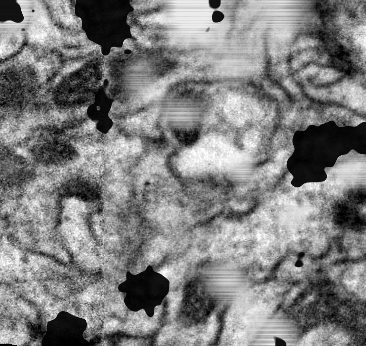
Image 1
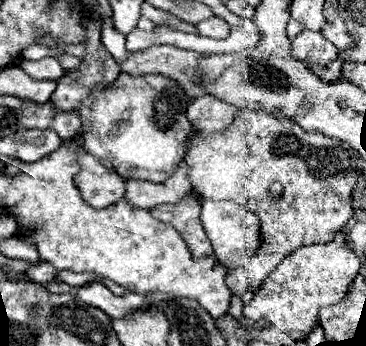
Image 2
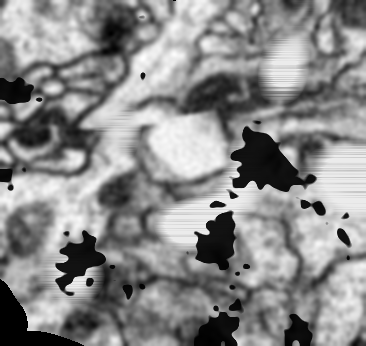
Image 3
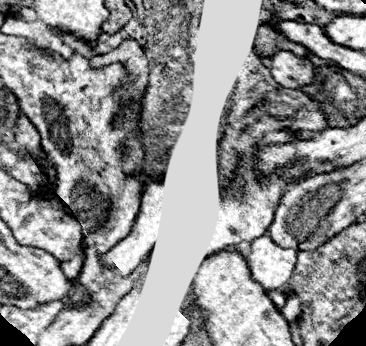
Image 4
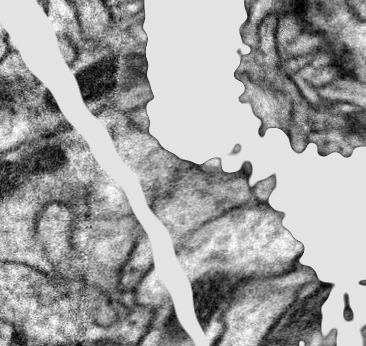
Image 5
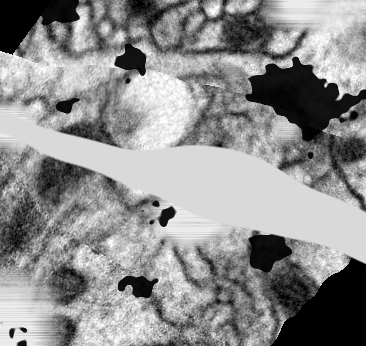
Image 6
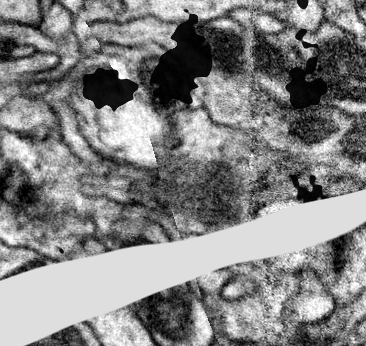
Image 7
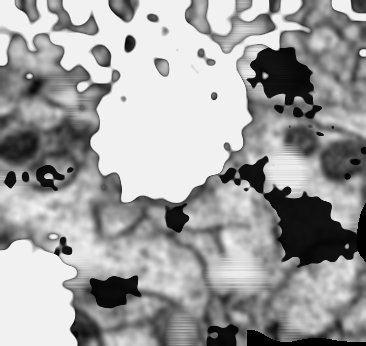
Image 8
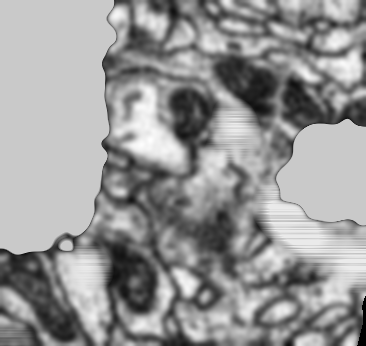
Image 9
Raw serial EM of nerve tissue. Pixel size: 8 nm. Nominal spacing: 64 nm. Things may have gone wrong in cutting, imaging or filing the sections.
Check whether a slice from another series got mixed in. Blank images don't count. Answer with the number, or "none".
4

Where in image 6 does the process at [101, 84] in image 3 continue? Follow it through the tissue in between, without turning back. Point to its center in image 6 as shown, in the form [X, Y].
[193, 24]

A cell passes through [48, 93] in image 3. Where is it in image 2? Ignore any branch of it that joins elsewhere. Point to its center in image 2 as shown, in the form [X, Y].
[50, 69]

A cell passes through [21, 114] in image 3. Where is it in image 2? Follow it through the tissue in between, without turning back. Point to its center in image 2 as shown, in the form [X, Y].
[12, 81]

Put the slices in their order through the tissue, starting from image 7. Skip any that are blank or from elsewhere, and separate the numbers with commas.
7, 9, 1, 5, 2, 8, 6, 3

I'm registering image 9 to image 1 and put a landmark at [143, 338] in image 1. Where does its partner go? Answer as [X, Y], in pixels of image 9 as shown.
[185, 343]

